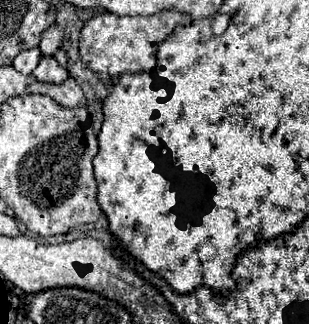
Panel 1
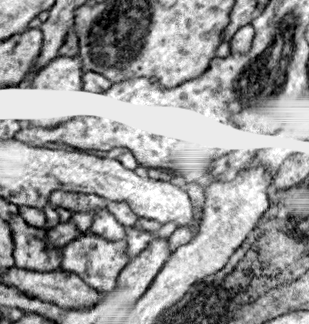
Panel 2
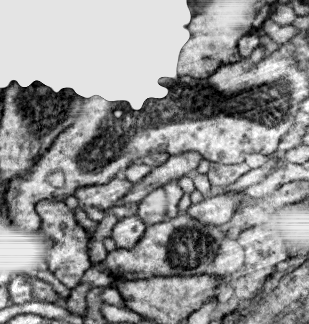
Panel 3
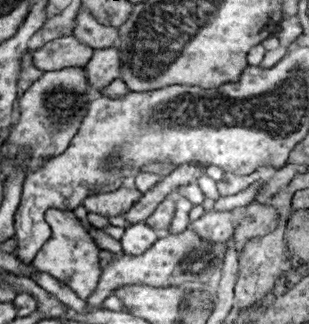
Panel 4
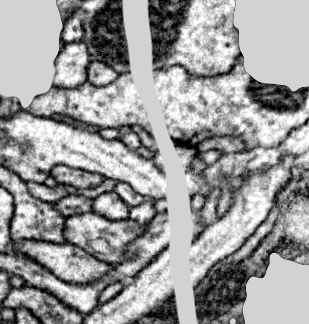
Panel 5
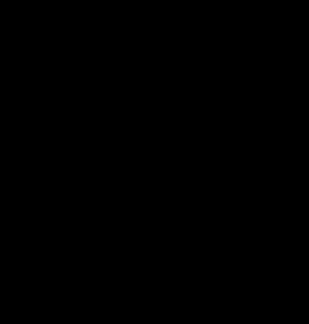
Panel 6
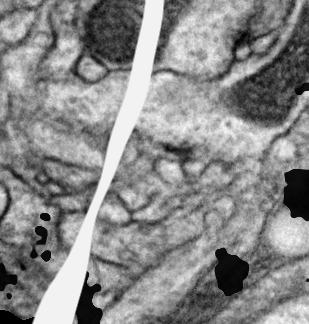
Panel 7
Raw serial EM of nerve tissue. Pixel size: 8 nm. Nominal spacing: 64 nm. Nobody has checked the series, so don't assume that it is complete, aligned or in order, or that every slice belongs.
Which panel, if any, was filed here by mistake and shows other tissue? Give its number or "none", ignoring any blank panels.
1

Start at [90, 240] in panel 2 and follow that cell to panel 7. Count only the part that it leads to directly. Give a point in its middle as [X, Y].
[130, 244]

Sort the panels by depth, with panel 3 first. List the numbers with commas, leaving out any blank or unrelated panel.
3, 4, 7, 5, 2

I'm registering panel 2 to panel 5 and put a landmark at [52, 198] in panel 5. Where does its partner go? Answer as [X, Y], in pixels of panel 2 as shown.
[53, 225]

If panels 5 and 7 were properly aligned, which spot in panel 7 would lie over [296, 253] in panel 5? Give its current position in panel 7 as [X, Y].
[280, 263]

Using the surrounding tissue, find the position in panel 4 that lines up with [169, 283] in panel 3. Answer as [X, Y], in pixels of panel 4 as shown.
[180, 293]

